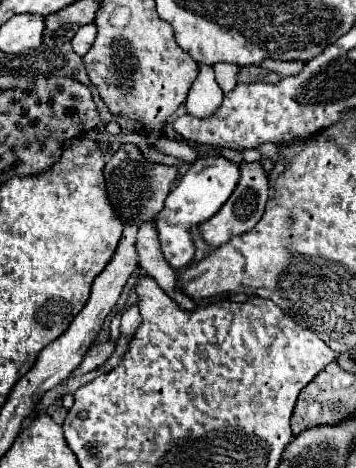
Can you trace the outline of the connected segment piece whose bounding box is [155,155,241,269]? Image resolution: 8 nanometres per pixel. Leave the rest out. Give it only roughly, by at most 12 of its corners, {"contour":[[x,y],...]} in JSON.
{"contour":[[198,158],[155,217],[173,269],[195,253],[189,227],[215,215],[241,173]]}

